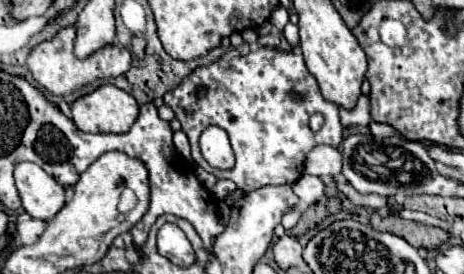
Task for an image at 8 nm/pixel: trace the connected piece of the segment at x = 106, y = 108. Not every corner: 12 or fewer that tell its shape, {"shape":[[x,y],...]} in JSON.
{"shape":[[113,84],[71,104],[83,132],[121,134],[139,106]]}

